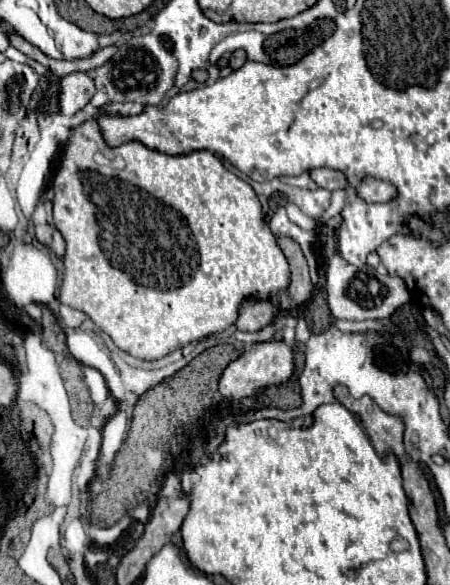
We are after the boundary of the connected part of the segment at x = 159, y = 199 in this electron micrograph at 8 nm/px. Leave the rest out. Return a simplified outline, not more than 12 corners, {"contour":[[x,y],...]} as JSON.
{"contour":[[71,131],[61,303],[155,361],[289,287],[209,151]]}

